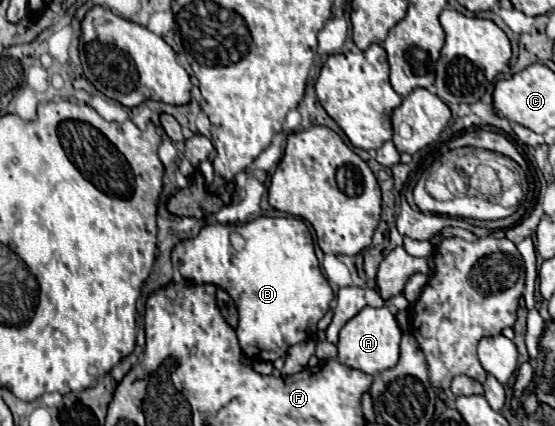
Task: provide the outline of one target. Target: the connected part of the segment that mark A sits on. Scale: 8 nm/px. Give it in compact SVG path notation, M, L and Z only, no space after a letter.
M366 306L362 312L358 312L352 320L348 320L340 330L340 340L336 344L338 348L338 360L348 366L362 370L366 374L378 374L386 368L392 368L398 360L398 344L400 344L400 326L396 322L396 316L390 308L370 308Z

